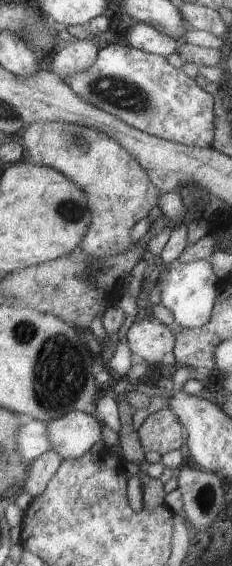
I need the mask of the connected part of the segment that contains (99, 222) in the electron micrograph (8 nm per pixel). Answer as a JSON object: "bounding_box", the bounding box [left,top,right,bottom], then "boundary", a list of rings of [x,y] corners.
{"bounding_box":[22,122,159,258],"boundary":[[[34,122],[22,133],[22,144],[28,150],[32,162],[38,166],[54,168],[71,179],[87,195],[88,207],[92,214],[91,224],[86,230],[78,251],[95,258],[113,257],[125,252],[134,243],[132,226],[143,217],[149,215],[152,207],[157,205],[159,189],[148,179],[146,170],[114,139],[99,131],[71,124],[68,122]]]}

